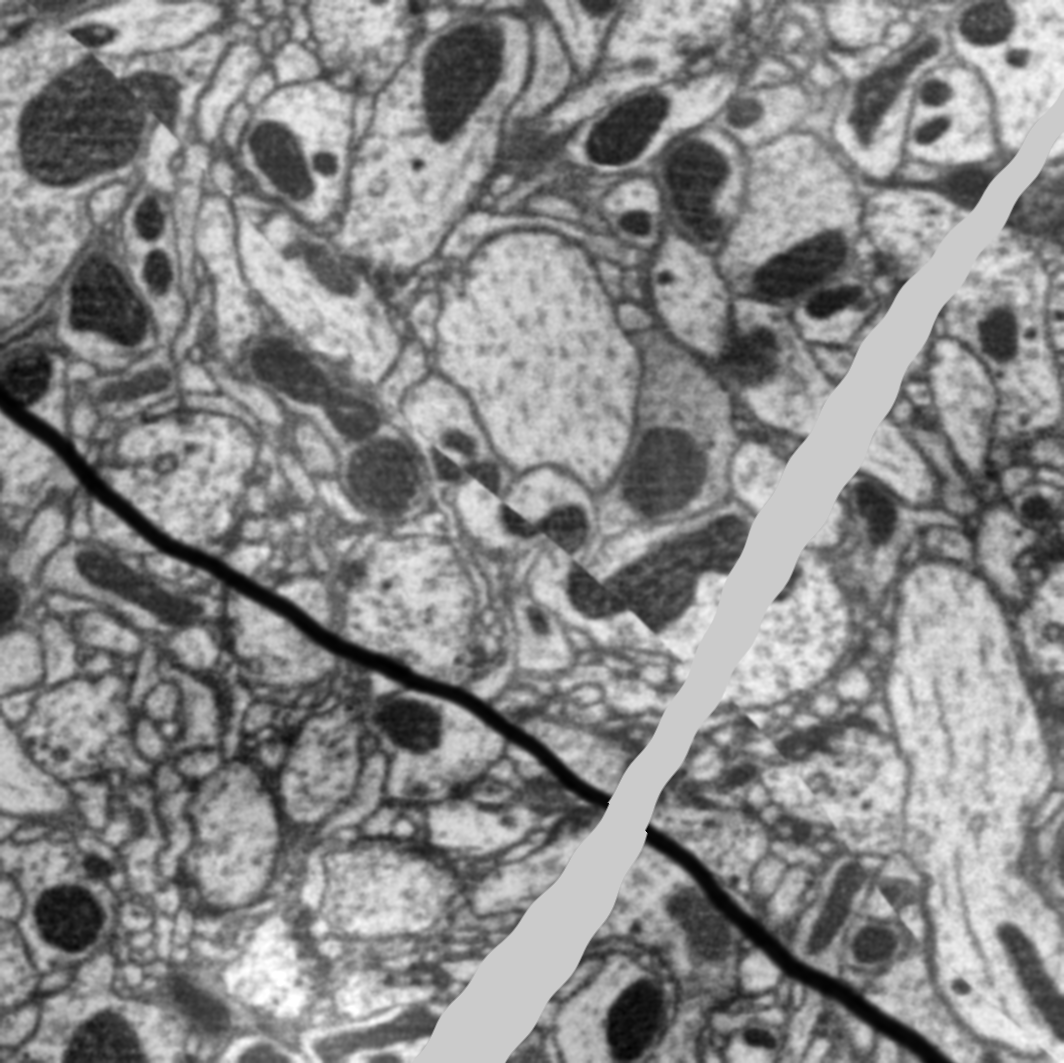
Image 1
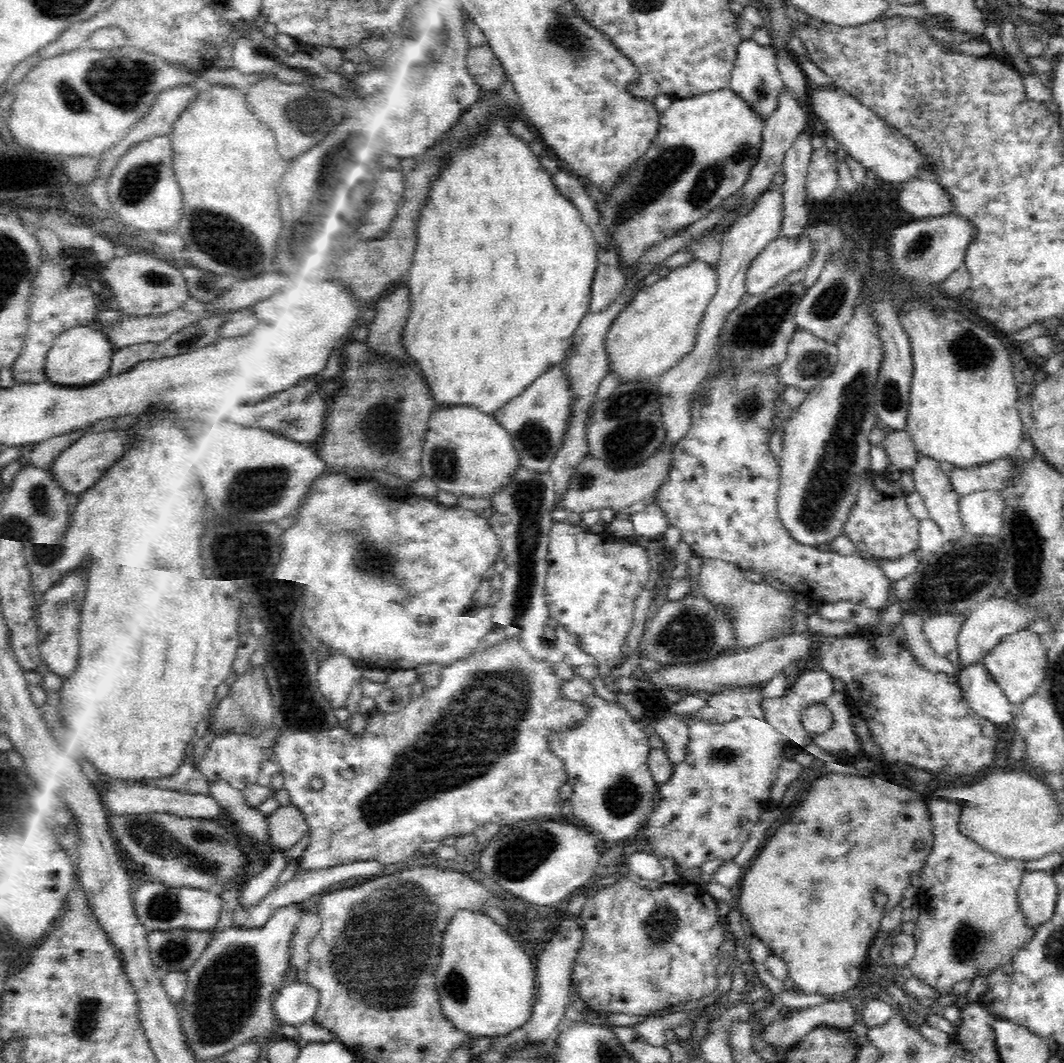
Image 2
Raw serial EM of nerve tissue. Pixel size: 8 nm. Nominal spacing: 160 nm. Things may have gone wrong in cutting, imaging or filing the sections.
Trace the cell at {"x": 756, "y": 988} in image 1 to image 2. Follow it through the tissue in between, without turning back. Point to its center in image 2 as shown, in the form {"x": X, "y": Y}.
{"x": 297, "y": 1004}

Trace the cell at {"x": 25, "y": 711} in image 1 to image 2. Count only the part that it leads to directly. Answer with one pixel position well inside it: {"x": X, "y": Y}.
{"x": 986, "y": 697}

